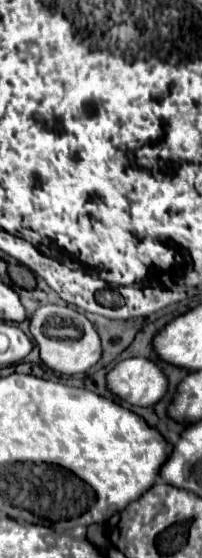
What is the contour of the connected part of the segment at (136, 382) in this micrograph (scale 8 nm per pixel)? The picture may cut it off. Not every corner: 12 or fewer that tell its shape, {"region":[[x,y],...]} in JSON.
{"region":[[152,359],[120,361],[106,377],[114,395],[154,407],[168,377]]}

